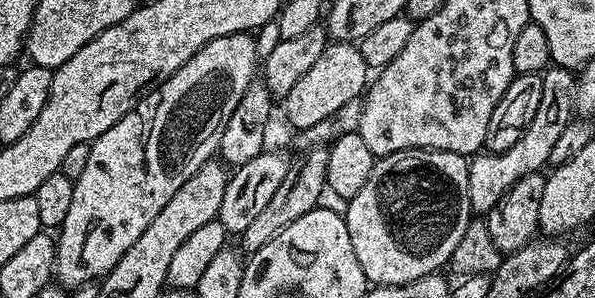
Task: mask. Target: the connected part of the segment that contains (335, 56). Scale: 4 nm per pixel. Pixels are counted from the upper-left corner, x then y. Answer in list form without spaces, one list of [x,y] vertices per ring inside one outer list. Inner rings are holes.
[[[327,42],[324,53],[320,53],[312,69],[308,69],[308,73],[304,73],[300,81],[296,81],[292,93],[286,95],[284,106],[286,106],[287,121],[298,131],[324,121],[324,117],[336,113],[340,105],[359,98],[365,92],[368,86],[366,74],[368,74],[368,68],[357,45]]]

